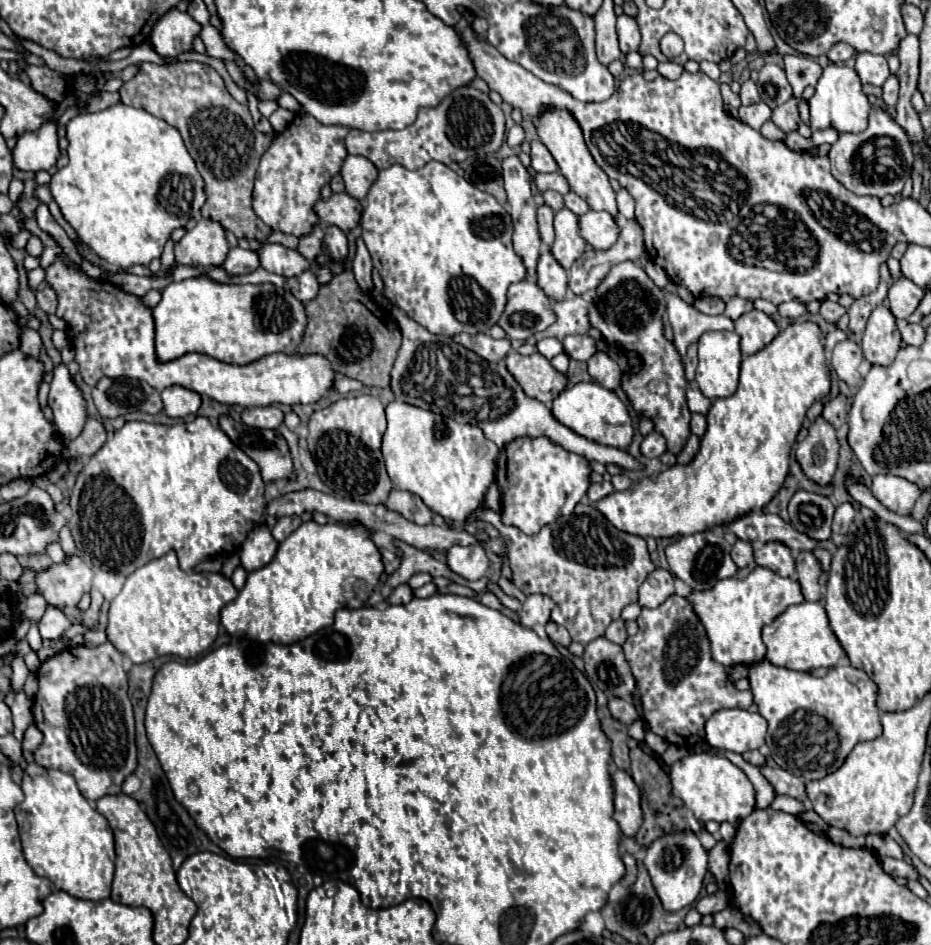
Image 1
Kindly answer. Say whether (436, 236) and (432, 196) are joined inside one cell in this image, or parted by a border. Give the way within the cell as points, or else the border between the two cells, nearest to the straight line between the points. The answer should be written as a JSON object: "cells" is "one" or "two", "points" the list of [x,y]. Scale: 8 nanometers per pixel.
{"cells":"one","points":[[417,218]]}

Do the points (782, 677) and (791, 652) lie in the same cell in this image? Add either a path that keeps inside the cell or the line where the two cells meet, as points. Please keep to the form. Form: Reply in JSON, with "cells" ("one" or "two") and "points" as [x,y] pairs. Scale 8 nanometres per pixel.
{"cells":"two","points":[[765,659],[769,660],[772,664],[774,664],[774,666],[781,666],[784,668],[789,668],[790,670],[809,672]]}

